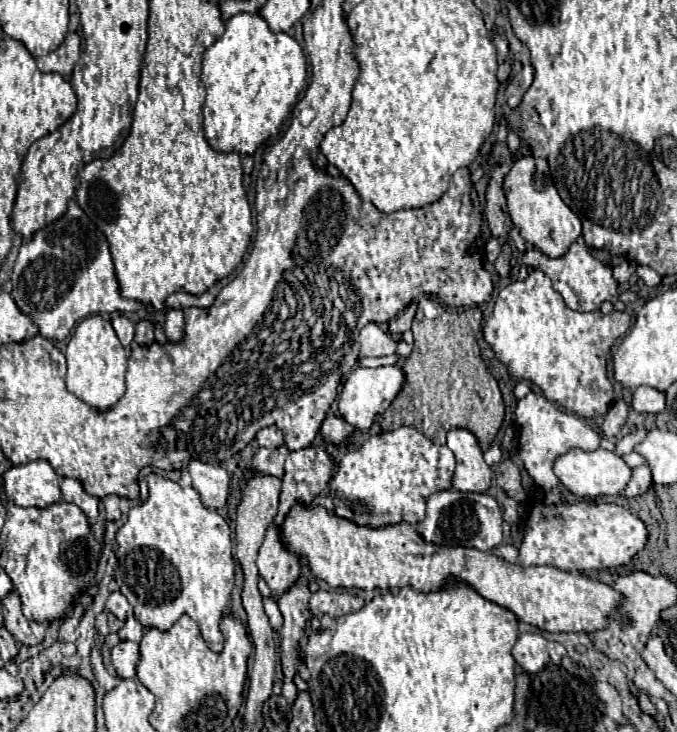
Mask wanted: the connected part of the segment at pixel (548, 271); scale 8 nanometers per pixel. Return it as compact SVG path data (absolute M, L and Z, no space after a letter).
M574 242L570 246L570 250L564 256L558 258L550 258L546 254L542 254L538 248L530 248L524 258L522 264L528 268L536 268L536 270L544 270L544 274L552 280L552 286L562 294L564 302L568 308L578 310L578 312L592 312L598 310L602 302L616 302L618 300L618 282L612 276L612 268L602 264L598 258L590 256L590 250L586 244L578 244Z

